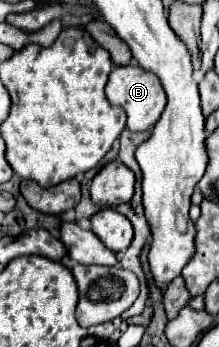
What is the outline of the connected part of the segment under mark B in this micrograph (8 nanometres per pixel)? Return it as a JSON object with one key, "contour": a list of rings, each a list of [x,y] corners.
{"contour":[[[138,64],[128,66],[114,66],[110,72],[110,80],[106,84],[106,98],[112,106],[122,106],[128,114],[128,130],[134,128],[150,128],[154,122],[158,122],[164,106],[166,106],[166,94],[156,74],[140,68]]]}

